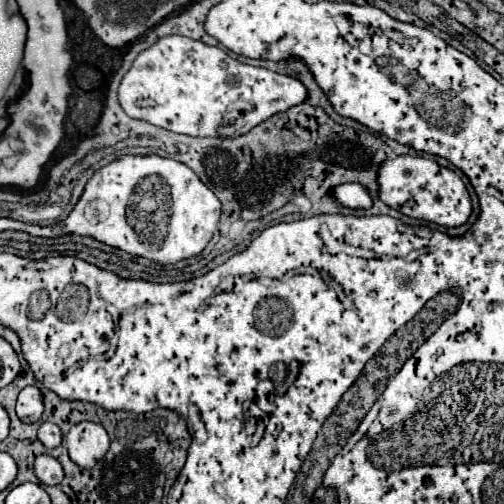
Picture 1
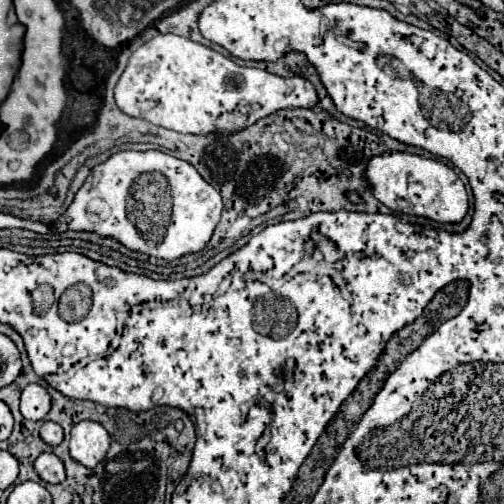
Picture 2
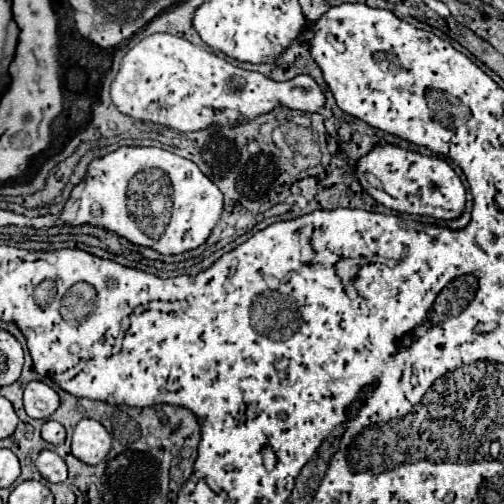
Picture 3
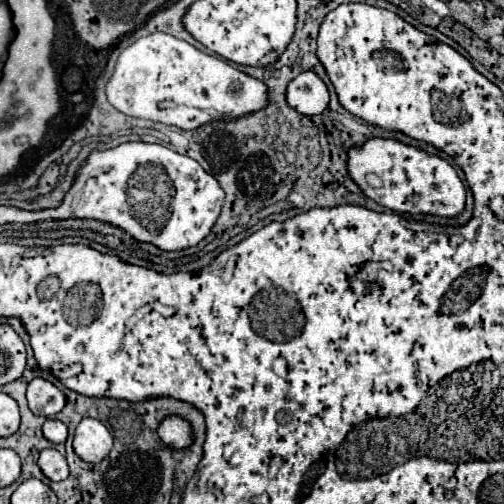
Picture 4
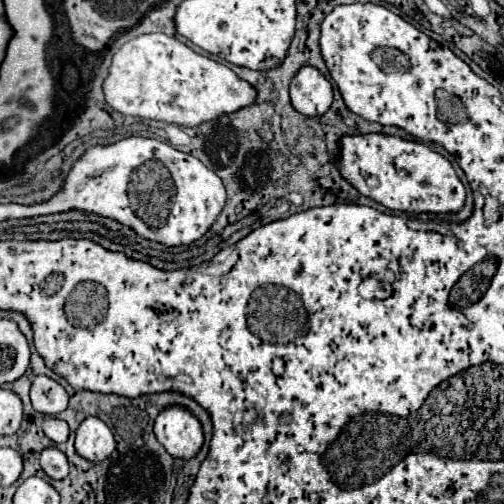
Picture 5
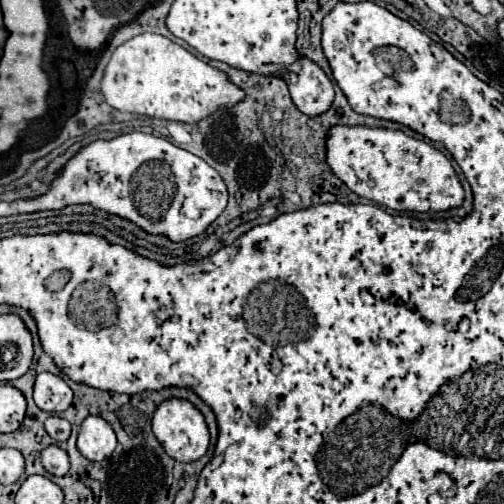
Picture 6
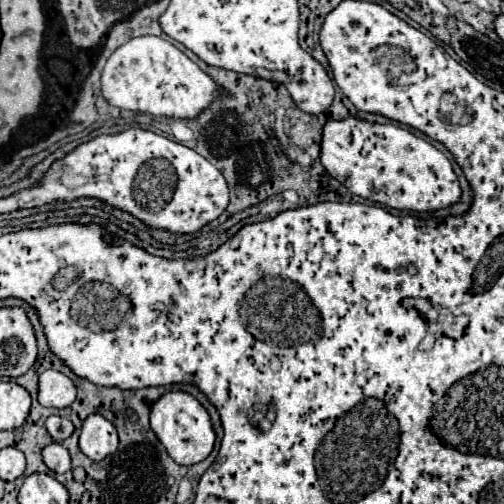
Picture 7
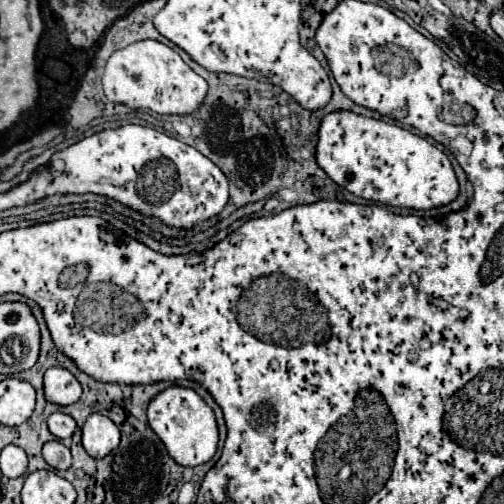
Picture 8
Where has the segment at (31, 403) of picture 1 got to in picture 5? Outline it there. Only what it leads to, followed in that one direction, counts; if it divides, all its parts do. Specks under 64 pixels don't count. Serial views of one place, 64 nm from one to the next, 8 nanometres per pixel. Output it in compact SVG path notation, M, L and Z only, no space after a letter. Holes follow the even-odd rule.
M36 376L32 382L32 388L30 388L30 400L38 412L56 416L68 408L70 396L60 386L60 382L56 382L48 376Z

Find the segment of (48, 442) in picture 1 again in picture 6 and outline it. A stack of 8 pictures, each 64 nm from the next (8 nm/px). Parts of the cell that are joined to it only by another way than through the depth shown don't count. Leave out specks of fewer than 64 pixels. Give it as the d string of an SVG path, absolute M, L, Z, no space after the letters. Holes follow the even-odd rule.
M50 416L50 418L46 418L44 426L46 426L46 432L48 432L56 442L66 442L66 440L70 438L72 426L68 424L68 420L64 420L64 418L60 418L60 416Z

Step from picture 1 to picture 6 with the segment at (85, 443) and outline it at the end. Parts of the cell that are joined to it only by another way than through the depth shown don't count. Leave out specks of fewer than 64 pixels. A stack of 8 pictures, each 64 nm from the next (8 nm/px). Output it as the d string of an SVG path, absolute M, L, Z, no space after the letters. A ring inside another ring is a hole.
M88 416L78 434L78 450L88 460L106 460L112 456L116 448L116 434L112 432L112 426L100 418L100 416Z

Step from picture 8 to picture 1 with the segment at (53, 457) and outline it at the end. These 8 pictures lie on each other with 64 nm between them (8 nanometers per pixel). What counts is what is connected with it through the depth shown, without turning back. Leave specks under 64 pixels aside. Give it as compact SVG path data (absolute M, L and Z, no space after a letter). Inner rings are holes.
M42 454L42 456L36 458L34 472L36 472L36 476L42 484L60 484L62 478L64 478L62 464L48 454Z

